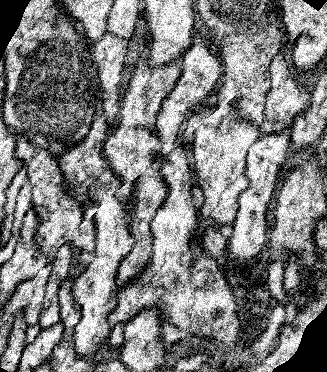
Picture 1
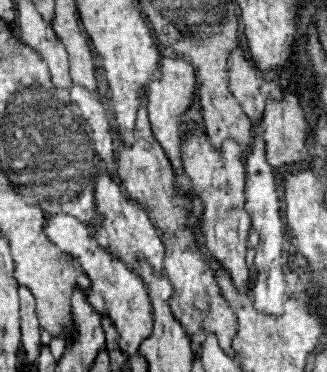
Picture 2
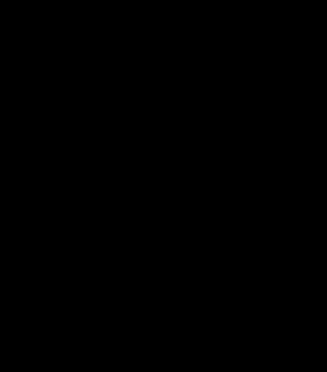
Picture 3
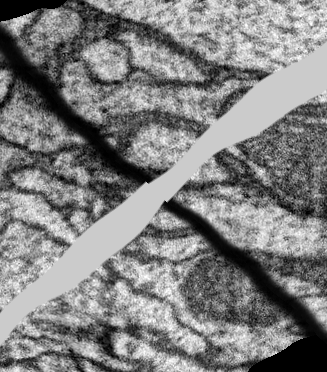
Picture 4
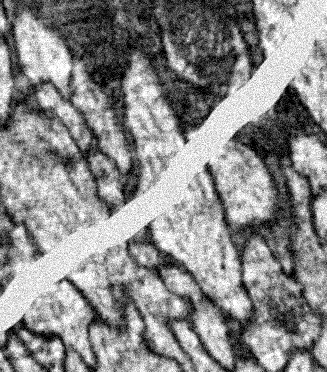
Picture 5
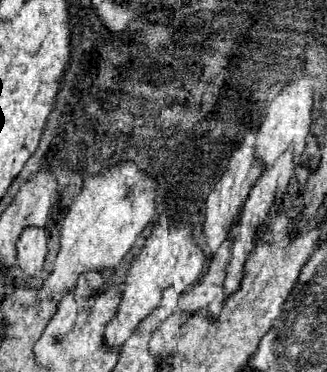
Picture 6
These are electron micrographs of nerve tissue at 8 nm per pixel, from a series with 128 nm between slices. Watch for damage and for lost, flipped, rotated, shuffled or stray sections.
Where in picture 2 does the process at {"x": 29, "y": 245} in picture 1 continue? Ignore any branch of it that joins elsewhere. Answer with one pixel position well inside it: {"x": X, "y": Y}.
{"x": 73, "y": 371}

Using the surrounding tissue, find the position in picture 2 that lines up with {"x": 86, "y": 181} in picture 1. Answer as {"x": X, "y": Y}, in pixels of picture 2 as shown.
{"x": 105, "y": 205}

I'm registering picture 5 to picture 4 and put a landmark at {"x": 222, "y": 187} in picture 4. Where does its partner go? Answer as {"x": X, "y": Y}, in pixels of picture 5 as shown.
{"x": 172, "y": 102}

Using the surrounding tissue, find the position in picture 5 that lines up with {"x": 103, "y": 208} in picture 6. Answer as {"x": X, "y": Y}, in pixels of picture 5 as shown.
{"x": 262, "y": 202}

